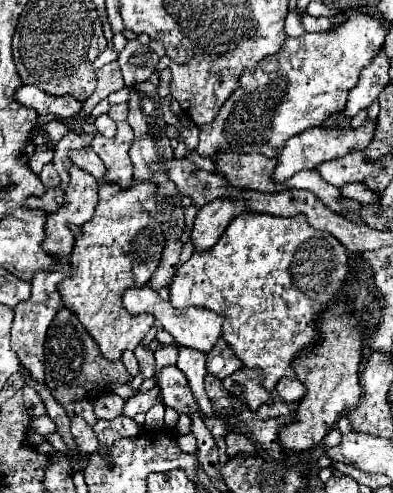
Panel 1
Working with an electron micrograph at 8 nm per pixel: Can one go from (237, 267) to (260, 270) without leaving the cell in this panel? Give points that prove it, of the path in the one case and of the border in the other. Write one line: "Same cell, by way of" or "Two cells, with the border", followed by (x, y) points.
Same cell, by way of (248, 268)

